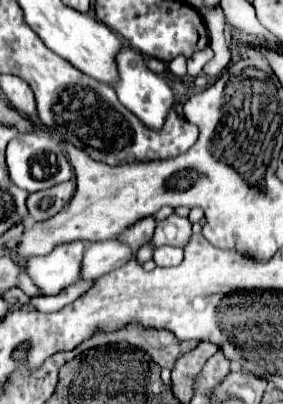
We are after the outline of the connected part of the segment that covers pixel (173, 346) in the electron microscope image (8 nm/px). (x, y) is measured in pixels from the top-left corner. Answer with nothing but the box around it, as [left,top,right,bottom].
[82,324,200,368]

